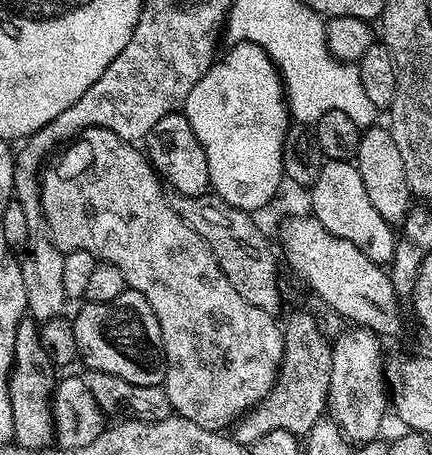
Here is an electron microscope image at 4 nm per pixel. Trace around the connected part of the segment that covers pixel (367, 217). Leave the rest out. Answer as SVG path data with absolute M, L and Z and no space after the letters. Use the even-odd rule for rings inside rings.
M325 160L320 165L317 181L312 184L310 194L312 194L311 216L316 217L318 223L322 223L322 227L326 227L326 231L330 231L330 235L338 235L338 239L346 239L346 243L354 243L354 247L358 247L358 251L362 251L362 255L366 255L366 259L376 262L381 267L387 266L391 262L396 250L397 234L394 232L393 226L388 225L386 219L382 219L382 215L378 215L377 209L370 204L370 199L366 196L366 187L362 184L362 175L351 160Z

